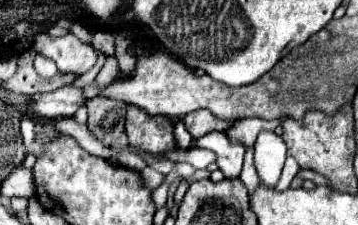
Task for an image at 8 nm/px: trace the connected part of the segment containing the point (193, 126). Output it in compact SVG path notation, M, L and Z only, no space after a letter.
M198 109L198 111L192 111L190 115L186 115L182 119L182 123L186 125L186 131L192 135L192 139L198 139L206 133L212 133L212 131L224 131L224 129L230 129L234 125L234 121L226 121L226 119L218 119L216 115L212 115L210 111L206 109Z

